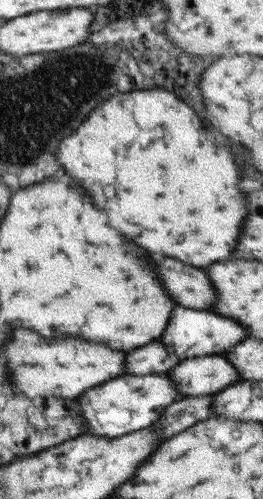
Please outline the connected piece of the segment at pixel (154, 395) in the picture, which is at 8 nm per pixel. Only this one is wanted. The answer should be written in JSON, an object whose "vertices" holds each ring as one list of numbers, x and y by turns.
{"vertices":[[125,373,98,387,84,391,77,401,83,412,81,415,85,419,87,434,115,438,132,431,150,428,170,405,182,398,183,395,178,390,176,382,164,373,144,375]]}

